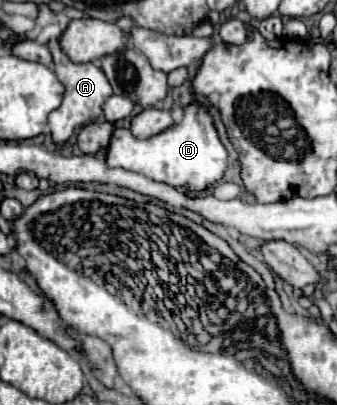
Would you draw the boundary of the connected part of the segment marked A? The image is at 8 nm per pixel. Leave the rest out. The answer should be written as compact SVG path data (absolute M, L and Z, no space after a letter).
M49 41L47 47L51 49L53 55L53 63L55 63L55 75L59 77L61 85L65 87L65 95L63 95L63 103L49 113L49 131L53 133L55 143L65 143L75 129L79 129L79 125L85 125L87 121L99 117L103 111L103 103L107 97L113 95L113 89L107 81L107 75L103 73L103 69L97 63L73 63L63 49L59 47L57 41Z

